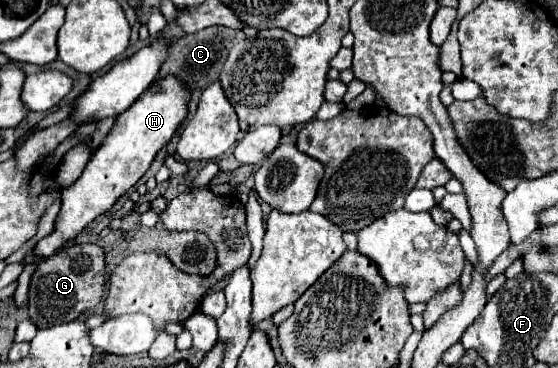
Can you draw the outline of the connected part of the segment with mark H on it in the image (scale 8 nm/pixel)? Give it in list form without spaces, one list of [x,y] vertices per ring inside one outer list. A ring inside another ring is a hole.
[[[166,76],[166,80],[150,86],[126,112],[122,112],[116,118],[110,134],[104,138],[102,146],[92,152],[82,176],[72,186],[62,190],[62,210],[56,218],[54,232],[42,238],[24,258],[24,262],[40,262],[56,254],[68,238],[78,236],[96,216],[108,212],[120,196],[134,188],[134,184],[150,168],[156,154],[172,140],[178,126],[188,118],[188,104],[190,92],[186,92],[186,84],[178,84],[174,76]]]

